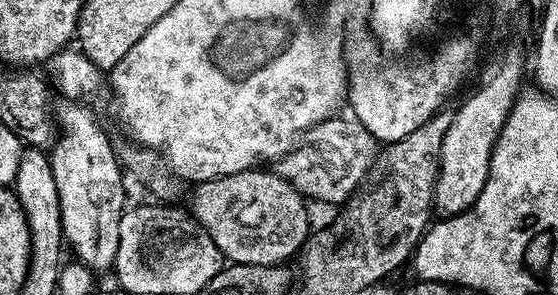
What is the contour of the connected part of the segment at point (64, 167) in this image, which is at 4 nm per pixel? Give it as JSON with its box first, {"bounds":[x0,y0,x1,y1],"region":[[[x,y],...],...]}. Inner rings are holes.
{"bounds":[49,103,128,275],"region":[[[63,103],[67,105],[58,106],[57,109],[57,129],[61,134],[61,139],[56,140],[53,148],[49,153],[49,160],[51,162],[51,170],[53,171],[53,179],[57,183],[57,195],[59,196],[59,202],[61,203],[61,223],[63,224],[63,240],[71,247],[72,251],[76,253],[78,264],[87,266],[91,270],[92,274],[99,275],[112,268],[117,259],[117,243],[119,242],[121,219],[125,212],[125,206],[128,204],[126,193],[127,189],[123,186],[123,177],[125,178],[124,170],[121,168],[121,162],[119,155],[116,149],[116,146],[113,144],[111,146],[111,141],[107,138],[106,133],[99,127],[99,121],[86,109],[86,104],[83,103]]]}

